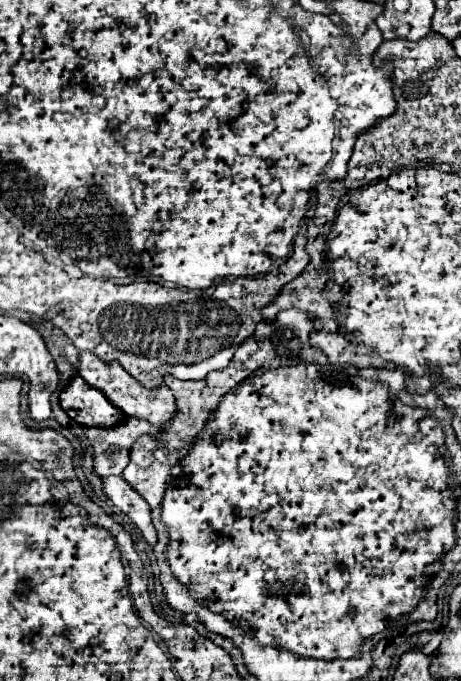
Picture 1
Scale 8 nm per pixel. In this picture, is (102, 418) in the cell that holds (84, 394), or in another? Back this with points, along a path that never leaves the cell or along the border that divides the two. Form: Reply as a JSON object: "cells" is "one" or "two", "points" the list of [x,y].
{"cells":"one","points":[[95,405]]}

